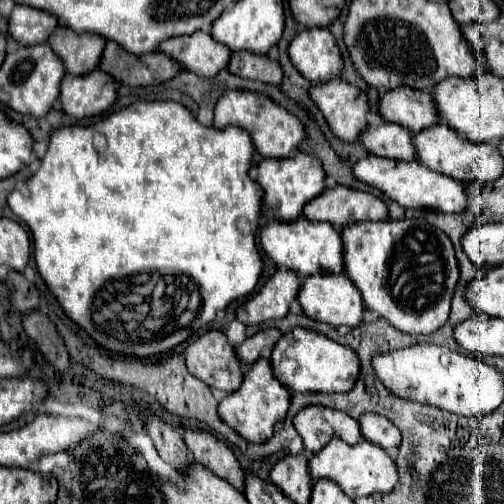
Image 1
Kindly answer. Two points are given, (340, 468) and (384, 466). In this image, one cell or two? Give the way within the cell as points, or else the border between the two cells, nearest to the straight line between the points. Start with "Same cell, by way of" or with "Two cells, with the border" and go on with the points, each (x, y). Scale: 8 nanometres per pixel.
Same cell, by way of (339, 465)

